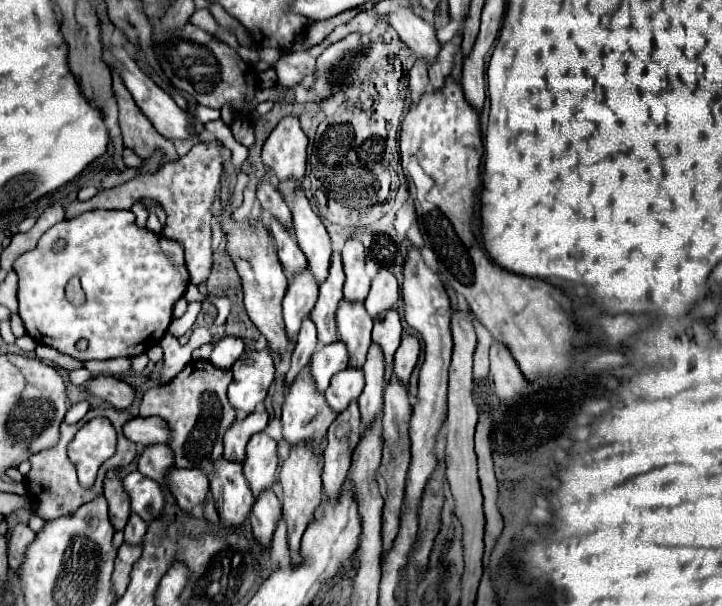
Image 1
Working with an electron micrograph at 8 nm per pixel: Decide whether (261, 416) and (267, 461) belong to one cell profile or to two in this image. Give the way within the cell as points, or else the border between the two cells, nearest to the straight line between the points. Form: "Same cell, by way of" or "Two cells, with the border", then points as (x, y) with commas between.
Two cells, with the border (242, 463), (245, 461), (246, 458), (246, 447), (249, 443), (249, 440), (251, 440), (251, 438), (254, 437), (255, 434), (265, 431)

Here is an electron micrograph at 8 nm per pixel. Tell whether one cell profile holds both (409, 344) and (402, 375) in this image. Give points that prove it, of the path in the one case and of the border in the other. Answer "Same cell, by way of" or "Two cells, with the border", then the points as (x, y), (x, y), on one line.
Same cell, by way of (406, 371)

